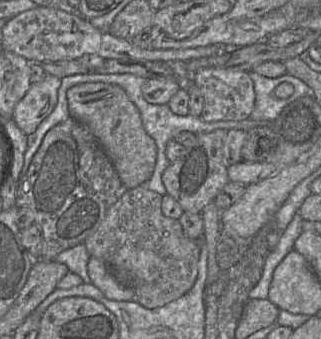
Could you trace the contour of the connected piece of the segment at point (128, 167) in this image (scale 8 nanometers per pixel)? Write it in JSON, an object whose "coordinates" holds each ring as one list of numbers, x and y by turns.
{"coordinates":[[103,82,81,83,69,88,66,96,70,116,96,137,123,185,133,189,148,181,156,165,157,146,147,134,137,107,124,89]]}

